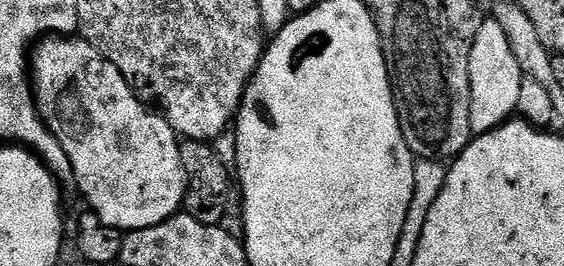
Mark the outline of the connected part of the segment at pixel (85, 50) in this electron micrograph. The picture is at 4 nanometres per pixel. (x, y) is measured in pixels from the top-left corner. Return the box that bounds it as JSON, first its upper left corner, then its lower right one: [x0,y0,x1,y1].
[31,35,187,233]

